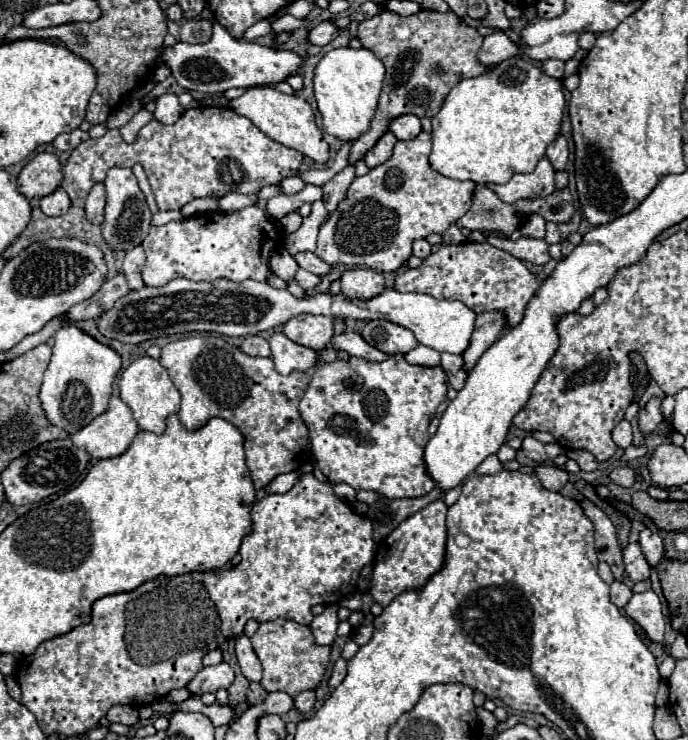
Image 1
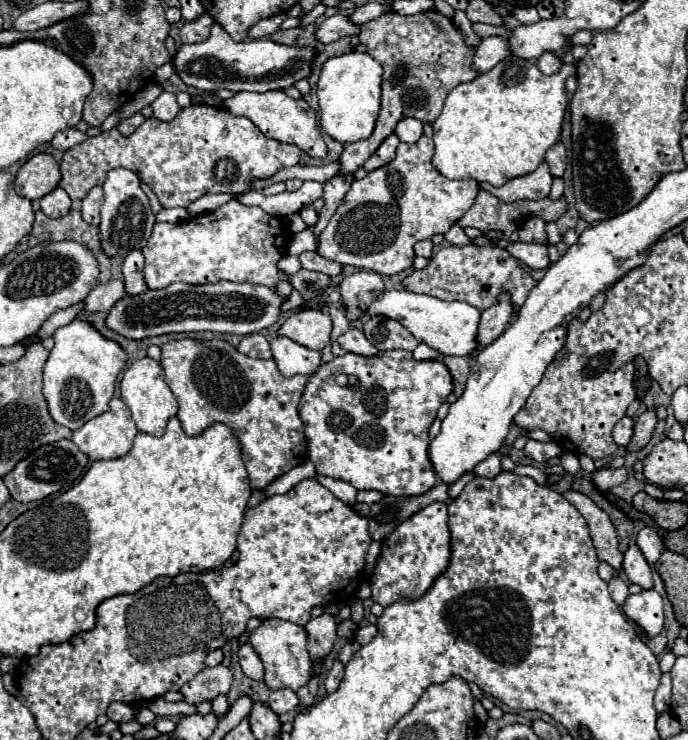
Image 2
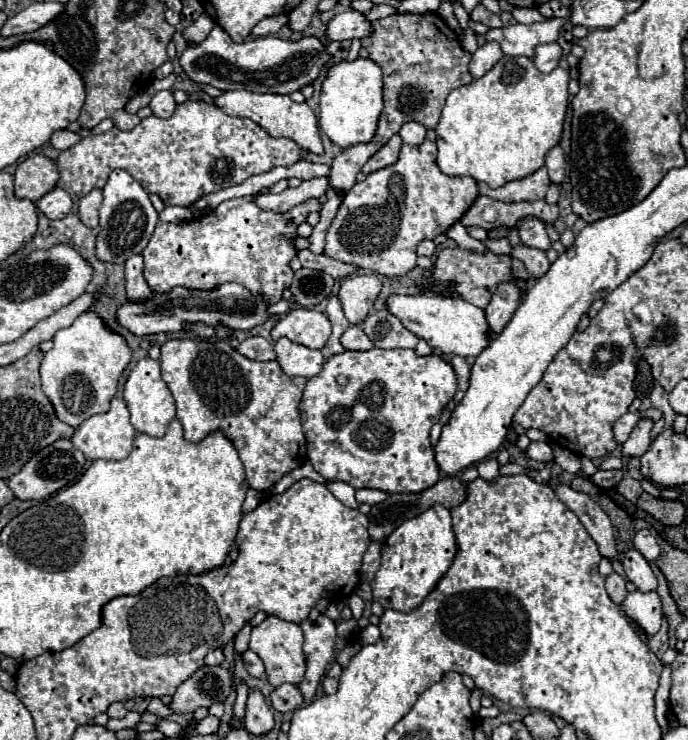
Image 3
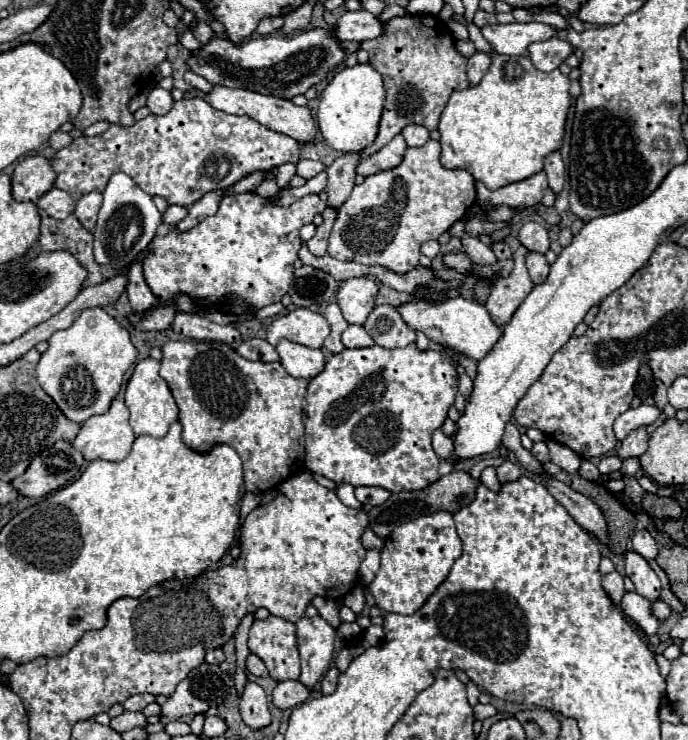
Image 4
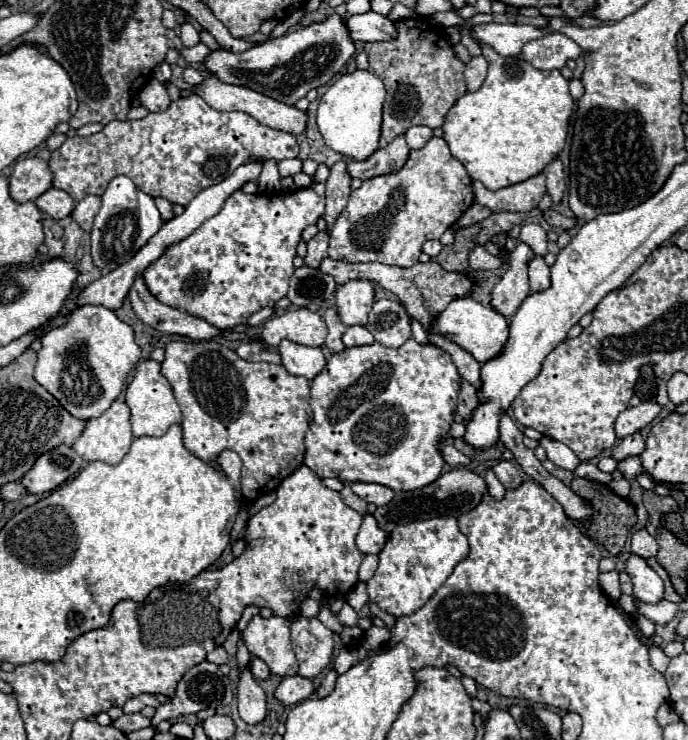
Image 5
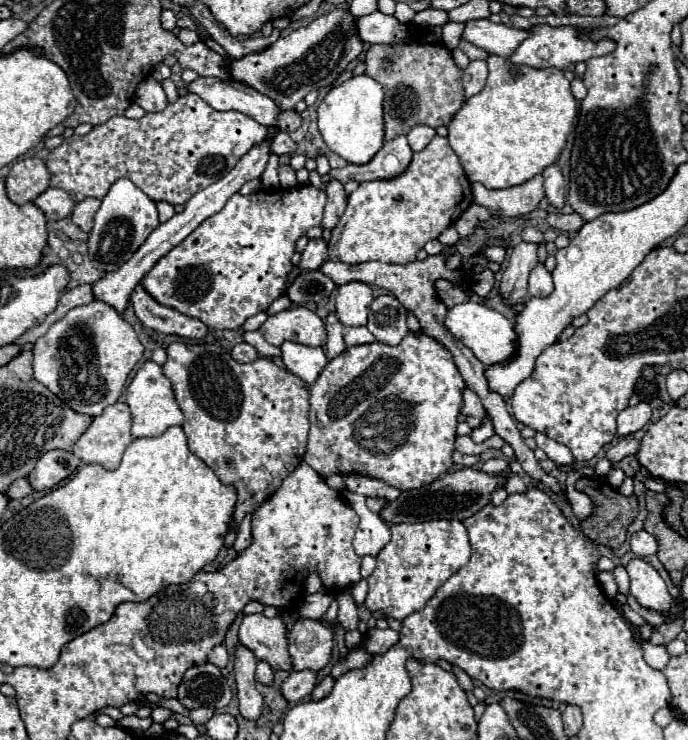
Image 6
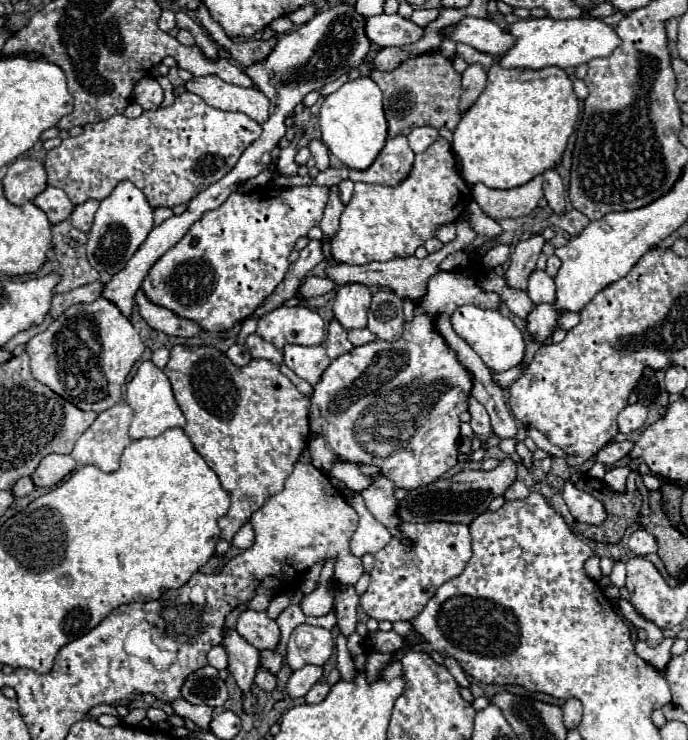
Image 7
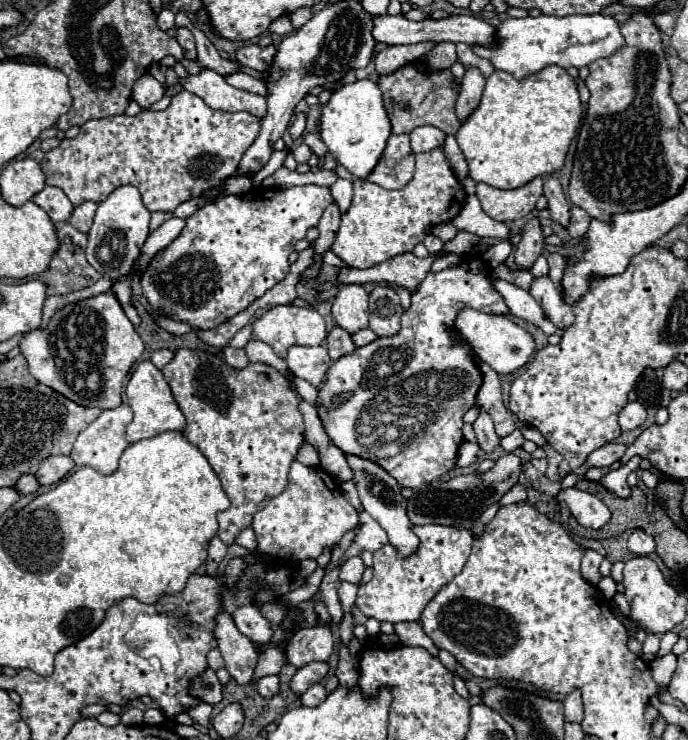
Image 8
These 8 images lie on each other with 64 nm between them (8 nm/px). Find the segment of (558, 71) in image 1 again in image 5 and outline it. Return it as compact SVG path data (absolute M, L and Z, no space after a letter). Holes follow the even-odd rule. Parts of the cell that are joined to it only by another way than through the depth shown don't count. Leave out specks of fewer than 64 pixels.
M550 32L548 36L526 42L520 52L520 60L526 60L538 70L560 70L566 66L568 60L576 60L582 54L584 50L566 34Z

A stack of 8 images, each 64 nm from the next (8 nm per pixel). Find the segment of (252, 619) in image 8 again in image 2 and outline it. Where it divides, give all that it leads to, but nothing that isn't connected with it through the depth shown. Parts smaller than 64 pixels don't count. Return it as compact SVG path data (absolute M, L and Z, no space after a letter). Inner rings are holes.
M278 618L262 620L262 624L256 630L252 630L250 644L266 668L264 682L270 690L292 688L296 692L300 686L308 684L312 676L312 658L306 650L306 630L302 626Z

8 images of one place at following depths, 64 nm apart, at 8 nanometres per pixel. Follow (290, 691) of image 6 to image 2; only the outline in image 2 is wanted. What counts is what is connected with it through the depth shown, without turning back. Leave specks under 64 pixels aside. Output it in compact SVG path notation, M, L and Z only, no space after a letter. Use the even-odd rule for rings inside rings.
M280 688L280 690L270 692L270 708L274 708L276 714L296 710L298 704L300 704L300 700L298 700L296 692L290 688Z

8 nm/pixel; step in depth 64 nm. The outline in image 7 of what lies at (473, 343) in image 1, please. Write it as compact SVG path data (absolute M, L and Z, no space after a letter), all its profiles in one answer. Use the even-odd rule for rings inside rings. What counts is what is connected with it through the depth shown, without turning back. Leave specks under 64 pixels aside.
M534 234L534 236L526 238L526 240L520 240L514 246L514 252L510 256L510 268L506 270L508 286L526 290L528 276L536 268L536 260L538 260L538 254L542 252L544 242L546 240L542 238L542 234Z

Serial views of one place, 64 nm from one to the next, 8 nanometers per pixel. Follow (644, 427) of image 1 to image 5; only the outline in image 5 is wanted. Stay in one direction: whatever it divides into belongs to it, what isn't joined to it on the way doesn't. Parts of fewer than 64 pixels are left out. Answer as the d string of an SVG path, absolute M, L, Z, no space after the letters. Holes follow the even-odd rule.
M630 434L618 440L618 444L612 448L612 458L624 460L628 456L638 456L642 450L644 450L644 438L640 434Z

